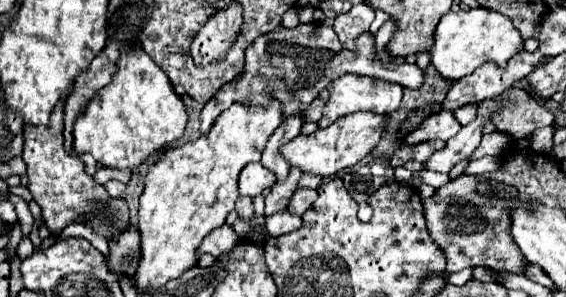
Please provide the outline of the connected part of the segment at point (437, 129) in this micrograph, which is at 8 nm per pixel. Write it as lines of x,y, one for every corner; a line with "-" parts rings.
436,111
432,113
428,119
424,119
420,123
420,127
412,129
406,137
404,143
406,145
416,145
416,143
424,143
424,141
432,141
432,139
440,139
440,141
448,141
450,137
454,137
460,131
460,123
452,117
452,111

